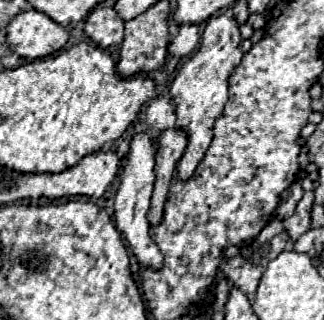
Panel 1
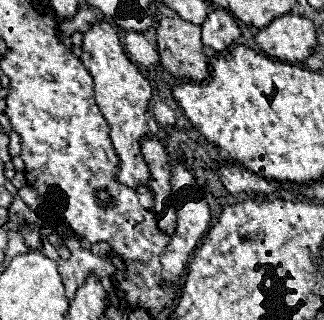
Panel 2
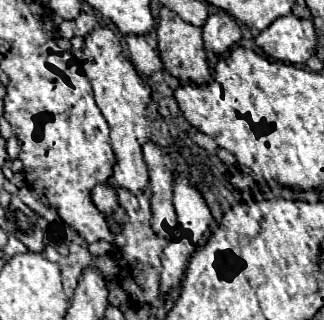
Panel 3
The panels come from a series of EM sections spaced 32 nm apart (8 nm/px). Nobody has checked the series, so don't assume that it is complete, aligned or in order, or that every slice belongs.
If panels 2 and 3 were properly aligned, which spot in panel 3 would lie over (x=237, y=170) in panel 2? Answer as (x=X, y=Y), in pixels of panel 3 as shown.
(x=237, y=170)

